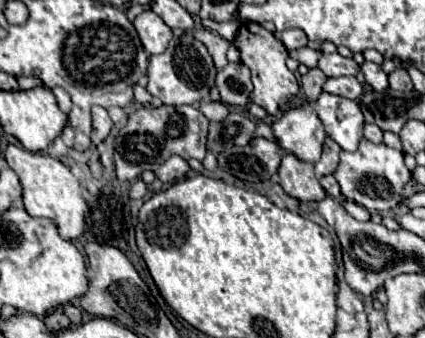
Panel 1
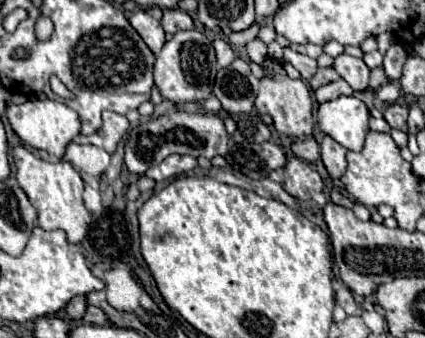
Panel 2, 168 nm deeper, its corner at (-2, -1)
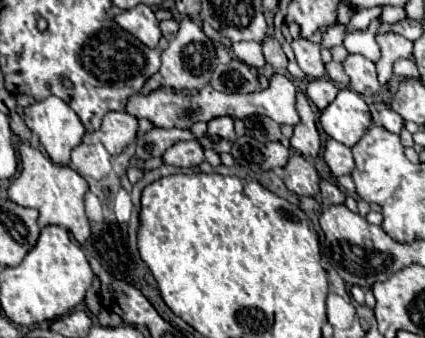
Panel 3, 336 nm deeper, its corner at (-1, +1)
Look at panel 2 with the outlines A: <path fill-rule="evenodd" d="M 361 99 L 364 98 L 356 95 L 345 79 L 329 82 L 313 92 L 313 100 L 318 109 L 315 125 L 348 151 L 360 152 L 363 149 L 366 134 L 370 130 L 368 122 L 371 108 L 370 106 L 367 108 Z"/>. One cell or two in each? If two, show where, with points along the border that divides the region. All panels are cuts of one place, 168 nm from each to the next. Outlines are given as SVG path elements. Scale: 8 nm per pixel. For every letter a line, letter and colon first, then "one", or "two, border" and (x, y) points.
A: two, border (354, 94), (339, 95), (317, 105)

